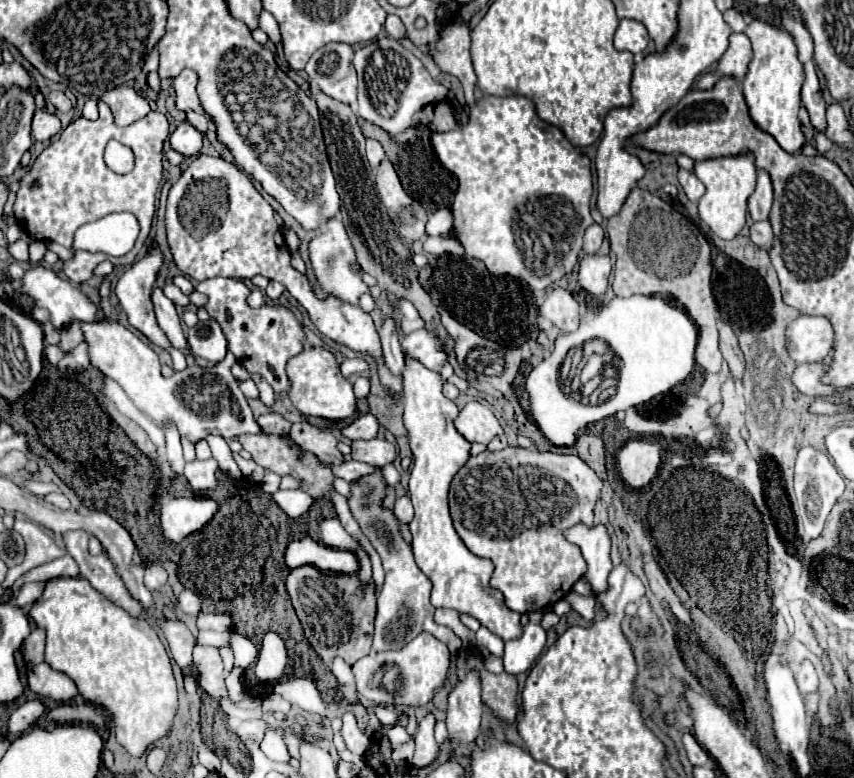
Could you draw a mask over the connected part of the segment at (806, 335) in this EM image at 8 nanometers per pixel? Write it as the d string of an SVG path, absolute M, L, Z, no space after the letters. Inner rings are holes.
M801 315L787 327L787 351L795 363L823 361L833 349L833 325L827 317Z

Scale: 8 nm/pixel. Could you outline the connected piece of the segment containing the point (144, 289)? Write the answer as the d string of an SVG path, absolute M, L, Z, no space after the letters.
M151 245L149 253L139 259L137 263L133 263L131 269L127 269L123 273L123 277L117 281L115 285L115 295L119 299L119 305L121 309L127 313L129 317L129 323L133 327L137 327L145 337L149 337L155 345L163 347L166 351L169 352L173 361L173 367L176 371L182 371L187 367L186 357L181 353L181 351L175 349L172 345L169 345L165 333L161 333L161 327L157 325L157 319L155 319L155 313L153 313L153 301L151 301L151 293L157 285L157 279L159 279L159 273L163 269L163 251L157 247L157 245Z

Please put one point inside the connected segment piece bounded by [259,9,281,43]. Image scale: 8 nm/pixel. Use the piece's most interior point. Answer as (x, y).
(266, 22)

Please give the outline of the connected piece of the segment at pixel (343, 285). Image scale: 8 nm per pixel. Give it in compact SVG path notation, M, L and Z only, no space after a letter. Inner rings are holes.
M331 219L323 231L309 243L309 255L313 263L313 273L317 277L317 283L321 289L325 289L329 295L335 295L343 301L349 301L357 305L357 297L367 291L367 285L361 281L361 277L349 269L349 263L355 263L355 253L349 243L347 231L339 219Z

